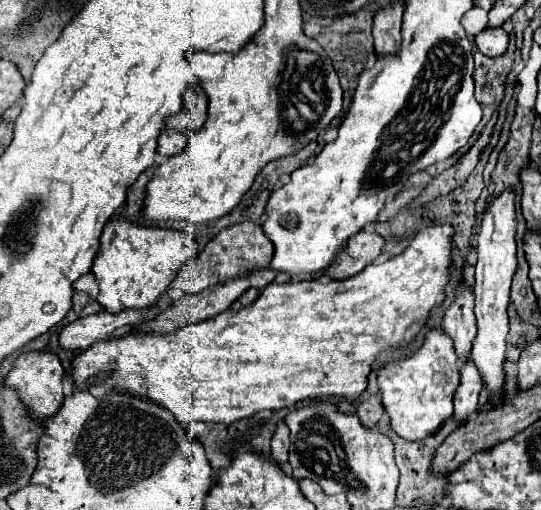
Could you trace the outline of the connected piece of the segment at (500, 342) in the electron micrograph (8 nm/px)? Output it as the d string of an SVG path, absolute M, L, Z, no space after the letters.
M504 191L500 197L488 203L488 211L482 215L480 233L476 235L478 243L478 263L476 263L476 319L478 333L474 339L474 349L470 351L472 361L482 373L484 385L490 391L490 399L500 399L504 387L504 351L506 351L506 335L508 335L508 313L506 307L510 303L510 281L516 271L516 215L514 215L514 191Z

